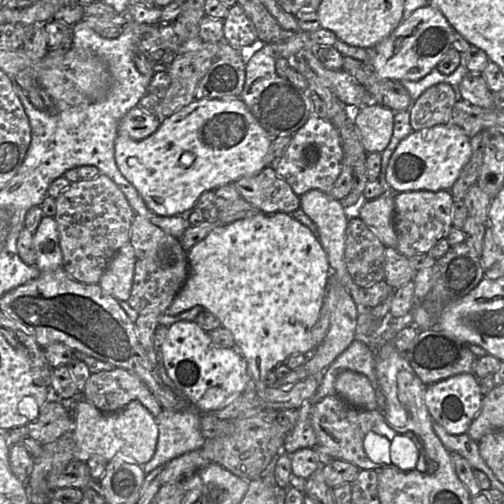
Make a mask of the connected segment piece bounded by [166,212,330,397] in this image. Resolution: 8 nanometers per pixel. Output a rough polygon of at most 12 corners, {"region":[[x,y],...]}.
{"region":[[291,214],[221,225],[168,307],[200,305],[266,375],[310,355],[330,266]]}

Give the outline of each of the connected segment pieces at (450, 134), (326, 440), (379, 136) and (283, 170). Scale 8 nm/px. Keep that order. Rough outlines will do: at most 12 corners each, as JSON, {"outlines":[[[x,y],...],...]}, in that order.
{"outlines":[[[455,124],[412,131],[385,181],[397,193],[449,191],[469,162]],[[334,393],[313,406],[318,445],[374,471],[399,435],[380,410]],[[379,103],[360,107],[354,124],[367,153],[381,153],[394,114]],[[313,114],[273,167],[300,197],[328,192],[344,152]]]}

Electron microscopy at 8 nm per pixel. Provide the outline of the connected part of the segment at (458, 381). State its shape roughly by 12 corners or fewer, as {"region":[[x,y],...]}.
{"region":[[474,373],[426,385],[434,422],[467,433],[482,406]]}

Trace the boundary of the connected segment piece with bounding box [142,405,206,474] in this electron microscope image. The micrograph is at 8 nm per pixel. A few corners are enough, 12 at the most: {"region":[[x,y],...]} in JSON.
{"region":[[192,405],[161,411],[145,474],[202,448],[201,414]]}

